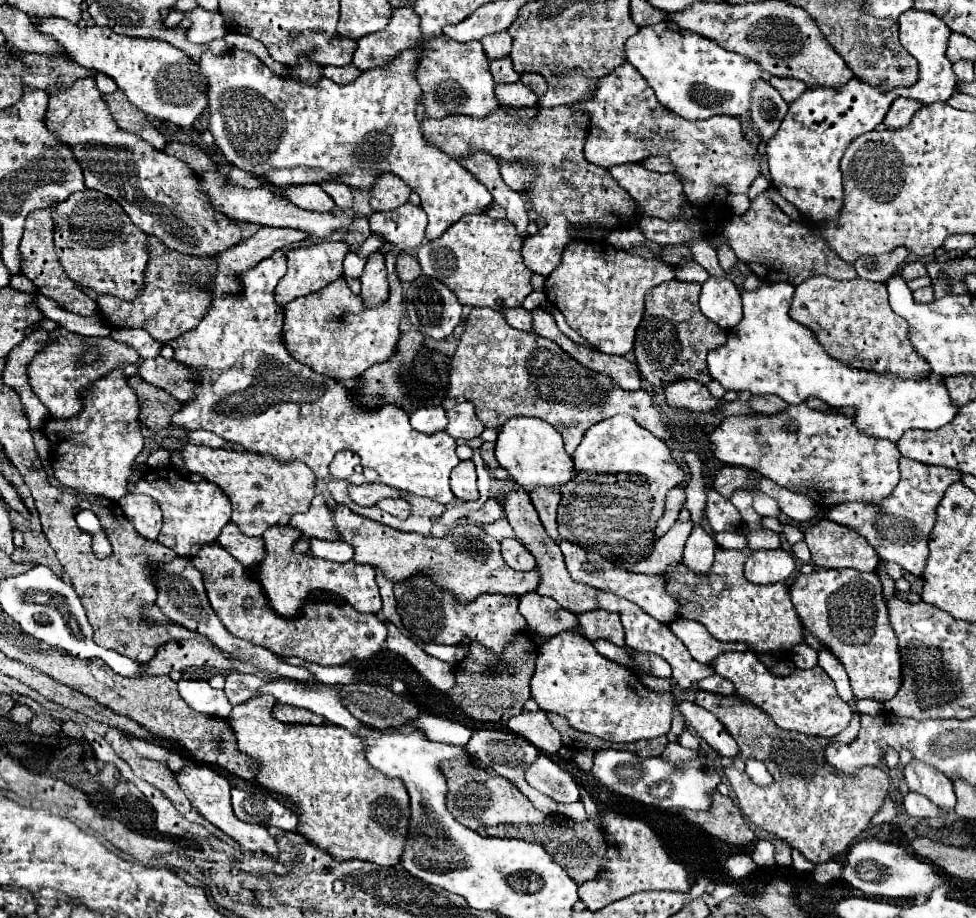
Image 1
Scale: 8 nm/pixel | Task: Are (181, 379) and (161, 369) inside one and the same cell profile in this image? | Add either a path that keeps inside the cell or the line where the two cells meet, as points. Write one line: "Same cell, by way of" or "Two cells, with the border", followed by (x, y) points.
Same cell, by way of (172, 375)

